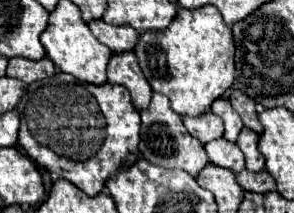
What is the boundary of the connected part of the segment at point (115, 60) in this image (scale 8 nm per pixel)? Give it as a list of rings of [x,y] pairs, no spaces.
[[[122,52],[110,58],[108,82],[128,88],[132,102],[138,110],[144,110],[152,100],[152,88],[138,66],[134,52]]]

